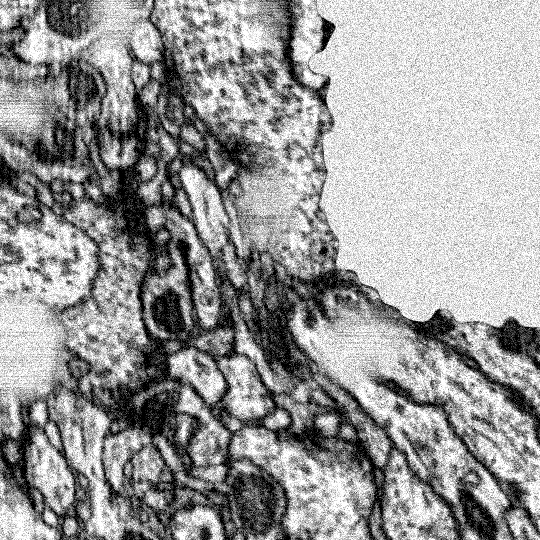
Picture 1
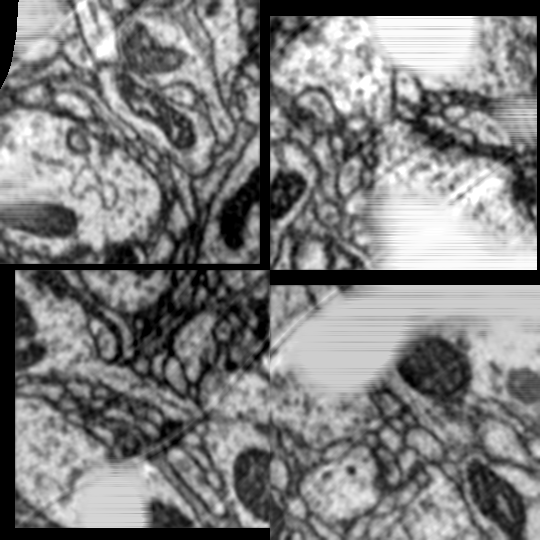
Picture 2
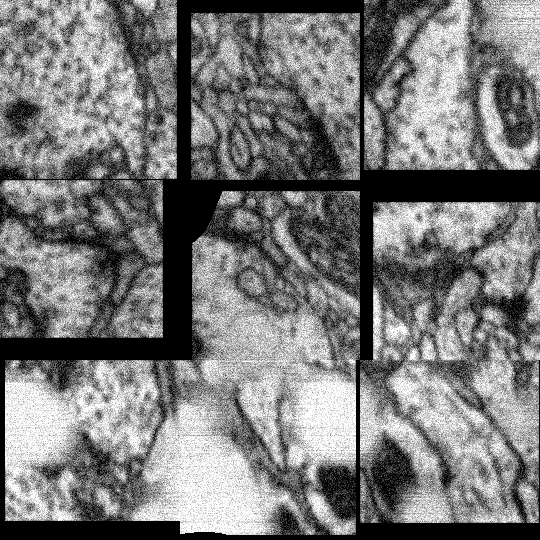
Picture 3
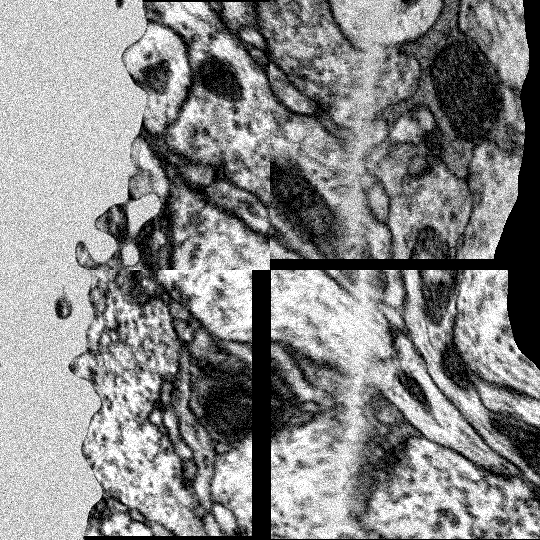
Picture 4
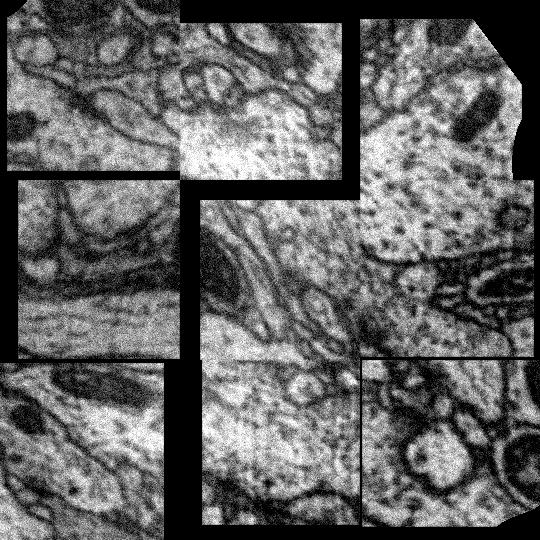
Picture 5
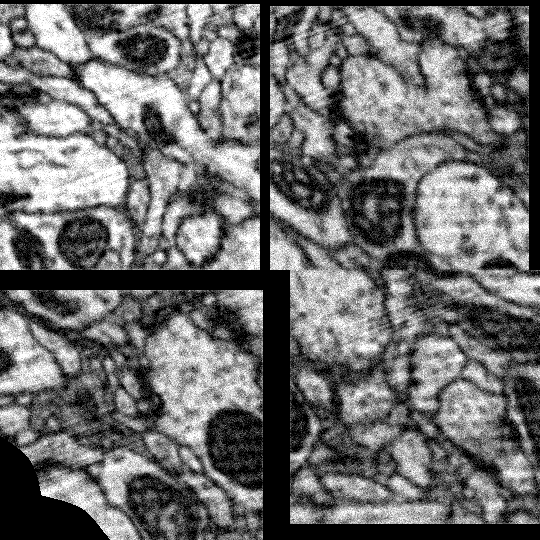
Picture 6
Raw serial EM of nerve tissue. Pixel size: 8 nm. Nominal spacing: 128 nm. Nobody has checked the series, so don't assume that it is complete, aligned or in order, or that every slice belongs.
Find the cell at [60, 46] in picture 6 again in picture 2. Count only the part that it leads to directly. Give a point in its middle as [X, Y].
[99, 34]

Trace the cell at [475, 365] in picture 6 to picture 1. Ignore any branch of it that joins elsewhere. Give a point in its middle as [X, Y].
[376, 444]

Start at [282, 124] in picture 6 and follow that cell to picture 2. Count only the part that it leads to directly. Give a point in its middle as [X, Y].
[328, 213]

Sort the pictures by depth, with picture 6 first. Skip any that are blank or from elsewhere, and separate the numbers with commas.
6, 2, 3, 1, 5, 4

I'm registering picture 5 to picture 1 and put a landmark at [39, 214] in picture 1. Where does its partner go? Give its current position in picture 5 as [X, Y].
[445, 247]

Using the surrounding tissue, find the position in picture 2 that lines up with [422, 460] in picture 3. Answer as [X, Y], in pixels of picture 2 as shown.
[509, 469]

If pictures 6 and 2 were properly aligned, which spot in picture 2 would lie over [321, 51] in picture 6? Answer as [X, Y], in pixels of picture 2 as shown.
[382, 127]

